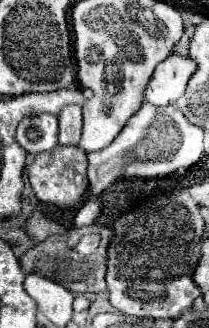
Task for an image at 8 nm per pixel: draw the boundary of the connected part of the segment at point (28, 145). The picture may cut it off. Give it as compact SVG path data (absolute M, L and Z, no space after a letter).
M46 112L26 116L18 124L16 142L30 154L52 150L58 144L58 118Z

